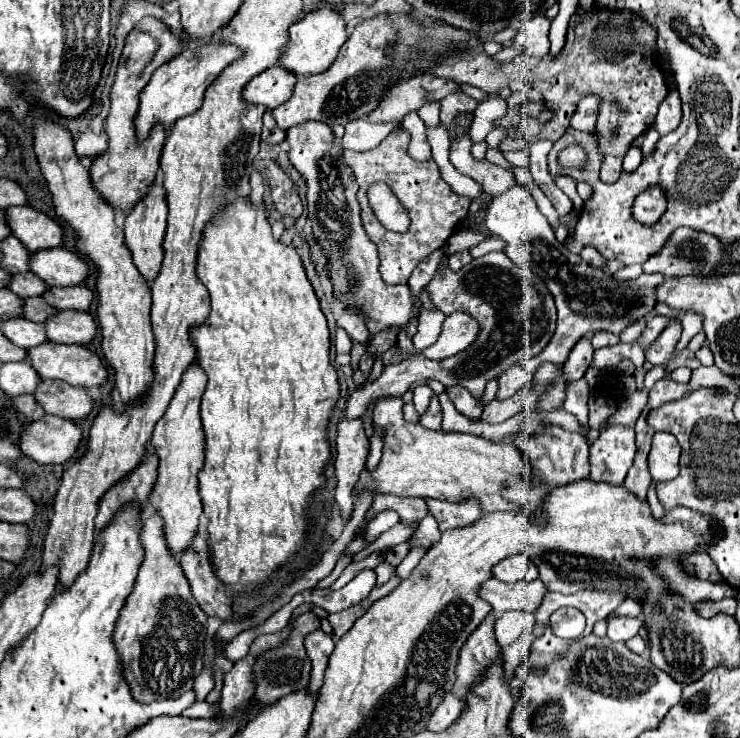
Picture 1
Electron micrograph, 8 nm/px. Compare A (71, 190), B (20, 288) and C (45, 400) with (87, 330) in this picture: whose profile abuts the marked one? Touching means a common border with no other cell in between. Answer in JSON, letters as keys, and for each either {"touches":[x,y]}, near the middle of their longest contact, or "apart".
{"A":{"touches":[96,323]},"B":"apart","C":"apart"}

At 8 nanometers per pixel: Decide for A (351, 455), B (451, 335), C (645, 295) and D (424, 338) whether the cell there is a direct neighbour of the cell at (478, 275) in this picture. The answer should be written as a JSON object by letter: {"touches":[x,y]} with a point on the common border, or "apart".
{"A":{"touches":[351,418]},"B":{"touches":[468,346]},"C":{"touches":[552,332]},"D":{"touches":[441,311]}}

